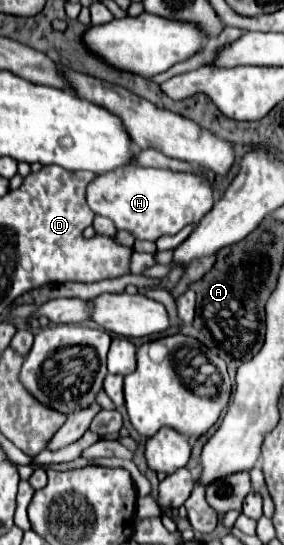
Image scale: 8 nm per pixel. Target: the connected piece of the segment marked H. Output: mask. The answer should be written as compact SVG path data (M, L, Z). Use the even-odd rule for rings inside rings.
M129 164L119 172L97 176L87 186L87 204L95 214L109 218L117 230L127 230L135 240L157 242L161 236L173 236L185 226L197 224L213 206L213 190L199 176Z

